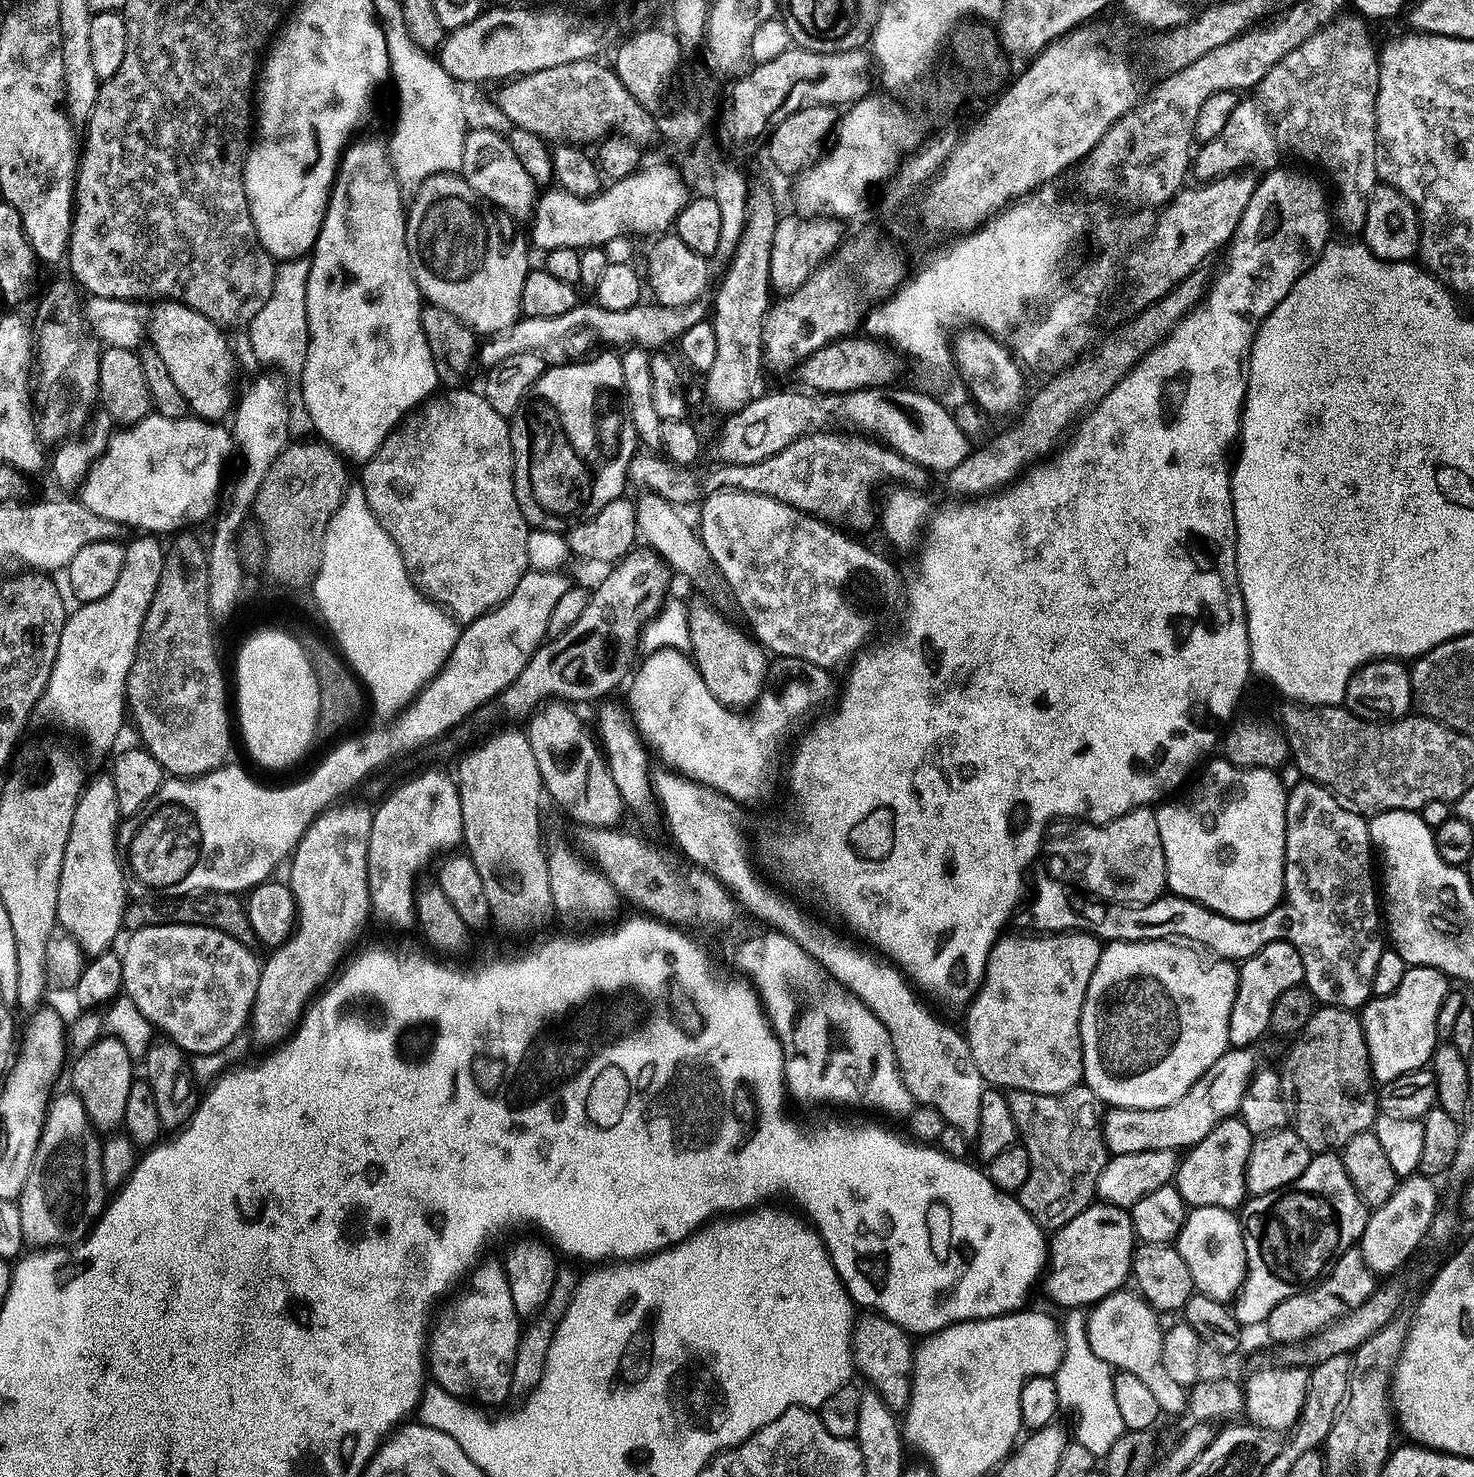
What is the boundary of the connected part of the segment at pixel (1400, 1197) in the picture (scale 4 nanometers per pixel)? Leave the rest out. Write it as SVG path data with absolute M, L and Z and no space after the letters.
M1417 1174L1401 1179L1396 1185L1396 1192L1386 1202L1386 1206L1375 1209L1368 1217L1364 1236L1358 1242L1365 1265L1376 1278L1395 1277L1399 1268L1404 1268L1412 1260L1412 1255L1428 1240L1428 1231L1434 1222L1436 1213L1442 1207L1440 1192L1436 1189L1437 1181L1424 1174Z

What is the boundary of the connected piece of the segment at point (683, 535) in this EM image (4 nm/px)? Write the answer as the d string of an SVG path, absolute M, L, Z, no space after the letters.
M645 493L642 498L637 499L637 526L639 539L652 552L658 554L660 558L678 573L688 578L698 586L708 586L718 580L718 570L710 558L709 551L706 550L704 541L700 539L699 533L684 520L683 514L676 506L669 503L662 497Z

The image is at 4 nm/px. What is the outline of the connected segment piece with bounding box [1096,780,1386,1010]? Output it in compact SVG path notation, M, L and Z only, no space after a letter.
M1309 780L1301 781L1300 785L1292 788L1288 793L1287 804L1287 838L1286 838L1286 862L1284 863L1284 898L1280 907L1273 910L1265 920L1253 920L1251 922L1237 922L1232 919L1226 919L1217 912L1212 912L1209 908L1204 908L1192 900L1182 899L1179 896L1167 895L1159 898L1152 904L1139 906L1133 905L1111 905L1107 910L1106 917L1096 930L1097 937L1105 943L1134 944L1137 946L1145 943L1170 942L1172 938L1182 938L1202 946L1211 948L1211 950L1226 960L1236 960L1243 962L1254 954L1258 954L1268 944L1293 944L1300 952L1300 957L1304 963L1304 984L1314 994L1317 1005L1338 1007L1351 1010L1360 1010L1367 1005L1368 1001L1373 999L1372 987L1374 986L1374 974L1378 970L1378 961L1382 959L1382 954L1386 951L1386 932L1382 927L1382 908L1376 905L1376 896L1378 900L1378 876L1372 873L1372 856L1374 860L1374 845L1372 843L1371 825L1369 821L1346 807L1339 797L1334 796L1328 788L1322 787Z

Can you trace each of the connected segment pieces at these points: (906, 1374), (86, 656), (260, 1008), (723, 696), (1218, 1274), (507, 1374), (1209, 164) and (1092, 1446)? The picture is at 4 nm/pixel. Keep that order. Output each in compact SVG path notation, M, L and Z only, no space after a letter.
M861 1315L854 1329L854 1364L894 1413L907 1409L912 1400L912 1373L916 1371L916 1348L909 1333L882 1316Z
M140 534L136 537L137 540L127 541L122 574L118 574L114 590L110 590L110 594L98 602L80 604L77 612L73 611L69 615L62 630L57 661L54 662L53 673L50 674L48 689L38 705L38 716L57 724L60 728L65 728L68 732L77 732L78 735L84 736L89 750L96 756L110 751L115 746L116 739L124 728L124 720L126 724L130 670L134 666L146 614L154 602L154 594L158 594L158 582L164 569L165 545L160 545L161 541L155 535Z
M344 802L339 806L333 806L324 815L319 816L309 826L308 832L291 857L292 880L290 879L290 887L296 899L296 926L290 939L281 948L275 949L269 955L272 957L268 961L265 959L260 969L258 994L252 1007L250 1021L250 1032L256 1035L256 1040L260 1044L279 1046L291 1037L300 1021L304 1019L308 1005L333 979L334 973L341 967L345 957L349 955L348 947L359 938L360 931L363 930L368 916L370 920L373 915L368 851L370 850L370 830L372 829L374 812L371 807L368 809L363 808L360 804L348 803Z
M696 604L693 608L689 607L687 613L692 639L690 656L706 686L725 708L751 709L766 689L764 671L769 671L770 660L765 649L755 639L748 637L746 632L736 632L735 626L718 609L708 604Z
M1193 1208L1189 1211L1184 1229L1180 1231L1178 1247L1182 1258L1186 1258L1186 1266L1190 1266L1190 1278L1194 1278L1197 1293L1206 1298L1214 1298L1214 1302L1231 1305L1244 1288L1248 1277L1248 1259L1246 1258L1246 1242L1241 1217L1235 1211L1218 1208Z
M499 1263L483 1268L471 1273L472 1289L461 1298L452 1320L431 1333L427 1355L431 1379L436 1379L433 1381L438 1387L476 1406L513 1399L512 1371L522 1335L522 1319L515 1309L505 1269Z
M1241 99L1238 110L1234 110L1230 122L1226 122L1222 134L1218 134L1218 138L1203 145L1195 153L1194 176L1197 176L1197 181L1211 182L1222 179L1224 176L1242 172L1245 169L1255 169L1260 174L1267 174L1275 172L1277 168L1281 167L1280 156L1282 157L1282 152L1276 143L1272 121L1269 120L1267 112L1264 111L1263 103L1253 100Z
M1071 1309L1065 1316L1063 1334L1065 1338L1064 1366L1054 1377L1057 1405L1064 1411L1074 1410L1078 1414L1075 1441L1094 1454L1098 1460L1110 1456L1118 1439L1127 1428L1116 1401L1116 1372L1108 1363L1093 1352L1088 1334L1089 1313L1085 1309Z

